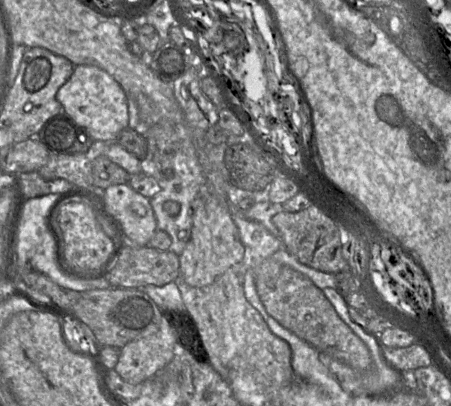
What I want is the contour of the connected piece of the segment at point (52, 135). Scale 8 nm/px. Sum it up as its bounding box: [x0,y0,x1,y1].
[38,111,94,154]

